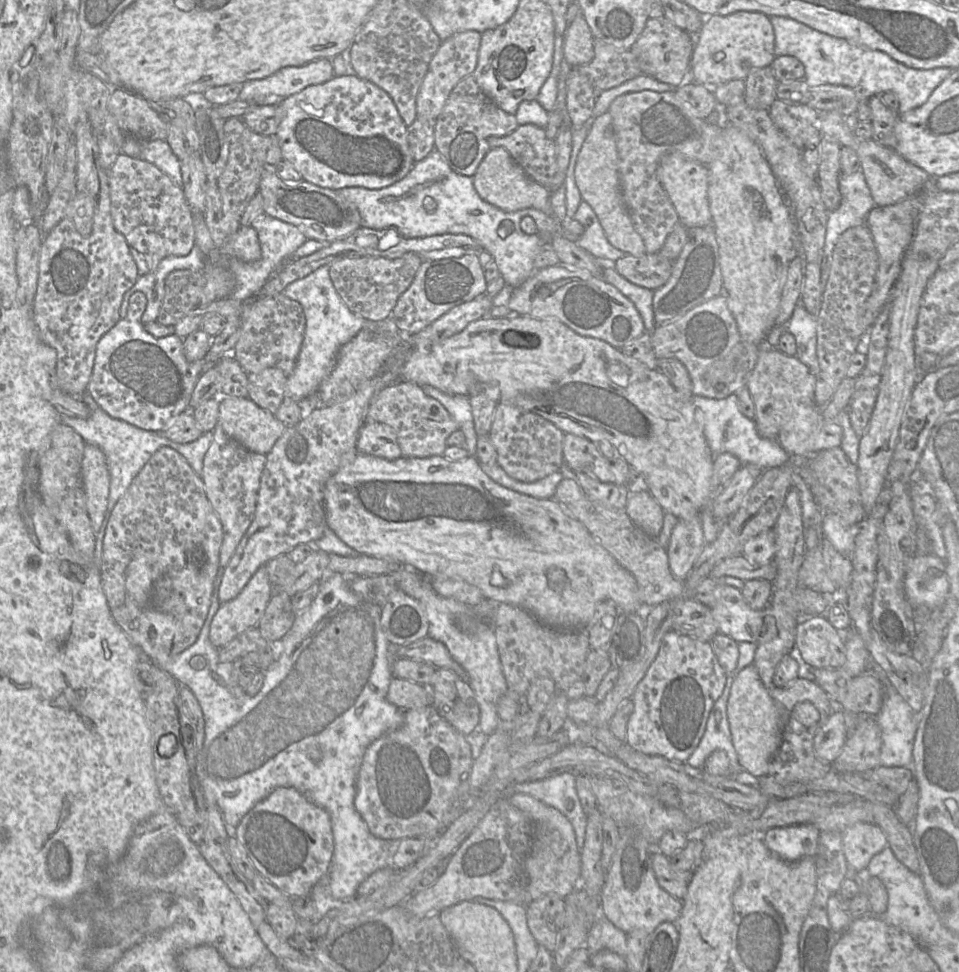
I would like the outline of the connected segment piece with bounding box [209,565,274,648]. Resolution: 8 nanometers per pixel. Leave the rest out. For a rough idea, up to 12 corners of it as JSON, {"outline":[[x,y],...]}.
{"outline":[[260,567],[212,618],[209,639],[221,648],[257,626],[274,586]]}

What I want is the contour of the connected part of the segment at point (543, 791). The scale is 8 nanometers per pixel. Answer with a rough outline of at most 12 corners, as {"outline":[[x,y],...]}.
{"outline":[[575,773],[516,783],[504,791],[526,793],[561,811],[571,822],[579,852],[587,813]]}

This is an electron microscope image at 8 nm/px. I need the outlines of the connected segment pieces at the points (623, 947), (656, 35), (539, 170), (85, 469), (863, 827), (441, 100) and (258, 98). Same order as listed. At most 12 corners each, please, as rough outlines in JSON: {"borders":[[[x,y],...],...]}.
{"borders":[[[605,916],[589,931],[591,956],[604,949],[624,956],[627,933]],[[665,16],[630,48],[642,74],[678,88],[693,41]],[[546,128],[491,136],[531,179],[551,188],[558,161]],[[85,444],[81,478],[96,532],[108,506],[110,475],[103,452]],[[855,823],[842,832],[853,878],[888,845],[877,825]],[[482,33],[442,41],[416,98],[417,118],[437,120],[453,88],[473,75]],[[331,59],[243,83],[238,100],[279,104],[334,77]]]}

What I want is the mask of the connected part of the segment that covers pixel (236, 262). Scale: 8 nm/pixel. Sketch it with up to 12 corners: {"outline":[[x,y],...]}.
{"outline":[[262,214],[251,225],[261,258],[229,260],[231,298],[252,299],[308,239]]}

